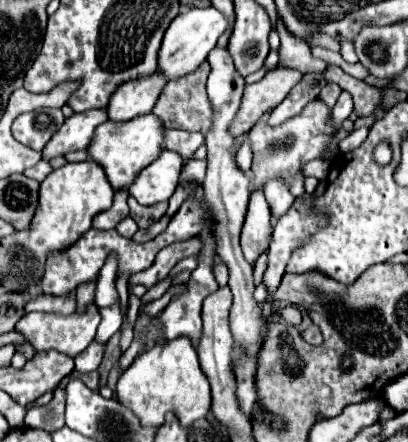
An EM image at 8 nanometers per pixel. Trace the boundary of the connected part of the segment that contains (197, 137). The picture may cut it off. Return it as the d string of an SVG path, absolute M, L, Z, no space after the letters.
M166 130L162 148L172 150L182 156L184 164L194 156L198 146L204 142L204 136L198 132L184 132L184 130Z

